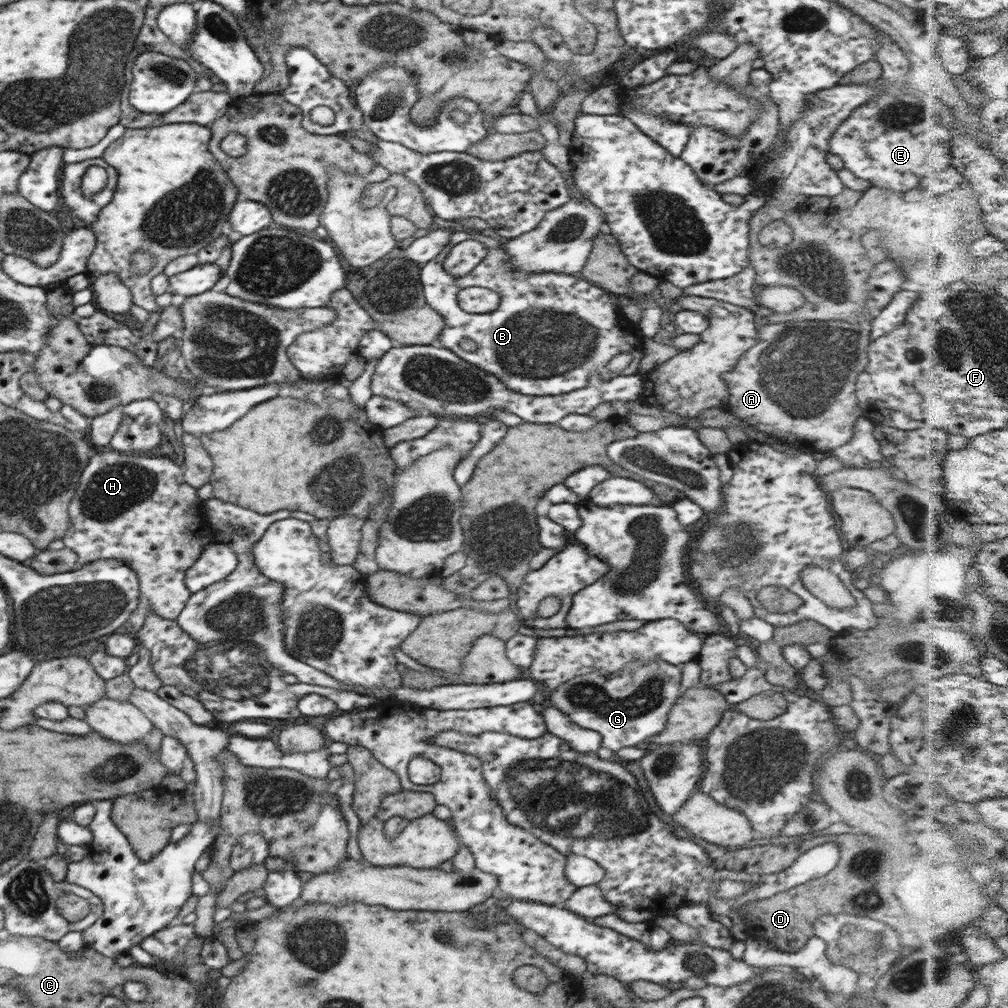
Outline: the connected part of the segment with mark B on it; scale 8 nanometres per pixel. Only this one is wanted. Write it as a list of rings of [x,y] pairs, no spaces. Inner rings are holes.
[[[453,231],[449,242],[441,252],[420,267],[419,282],[427,306],[443,318],[443,329],[439,333],[436,344],[453,352],[464,362],[490,375],[495,375],[509,390],[527,396],[555,396],[587,386],[592,372],[596,372],[596,376],[604,381],[611,380],[618,374],[627,376],[637,374],[636,370],[642,358],[642,342],[645,338],[641,336],[636,324],[626,319],[620,314],[619,309],[615,308],[615,301],[611,294],[585,281],[579,275],[554,272],[528,273],[521,269],[514,270],[504,248],[499,247],[498,241],[489,236],[479,235],[479,232]],[[464,240],[480,242],[486,248],[486,253],[483,260],[465,276],[453,277],[443,270],[442,262],[451,247]],[[469,286],[487,288],[497,293],[500,299],[497,308],[483,315],[468,314],[459,309],[456,300],[457,292]],[[462,338],[469,338],[477,345],[475,352],[464,352],[459,348],[459,341]],[[621,353],[631,355],[629,365],[617,373],[607,371],[605,367],[607,363]]]

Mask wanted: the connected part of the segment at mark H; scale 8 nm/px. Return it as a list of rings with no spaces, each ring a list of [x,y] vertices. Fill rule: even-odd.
[[[111,450],[111,452],[103,452],[103,454],[97,454],[97,456],[91,456],[91,458],[89,458],[86,467],[82,470],[82,473],[78,478],[79,484],[77,484],[77,488],[75,488],[75,494],[73,494],[73,498],[67,505],[69,524],[61,539],[63,546],[75,553],[77,563],[85,565],[89,562],[97,560],[116,559],[121,561],[121,563],[125,563],[125,565],[127,565],[127,567],[129,567],[133,572],[136,572],[139,589],[137,608],[131,612],[131,614],[127,617],[127,620],[122,624],[123,630],[128,632],[129,635],[133,635],[143,626],[144,618],[149,613],[155,613],[164,619],[174,620],[174,618],[180,613],[180,610],[184,607],[184,604],[190,595],[190,592],[184,585],[184,572],[189,569],[193,563],[195,563],[195,560],[199,557],[202,548],[205,546],[205,542],[207,542],[207,538],[205,538],[203,542],[201,542],[201,540],[194,539],[195,536],[193,534],[197,532],[198,523],[195,522],[191,515],[186,513],[186,510],[188,510],[189,506],[198,502],[199,499],[195,493],[195,489],[183,480],[182,474],[183,472],[181,471],[181,468],[175,464],[175,461],[158,453],[119,454],[119,452],[113,452],[113,450]]]

